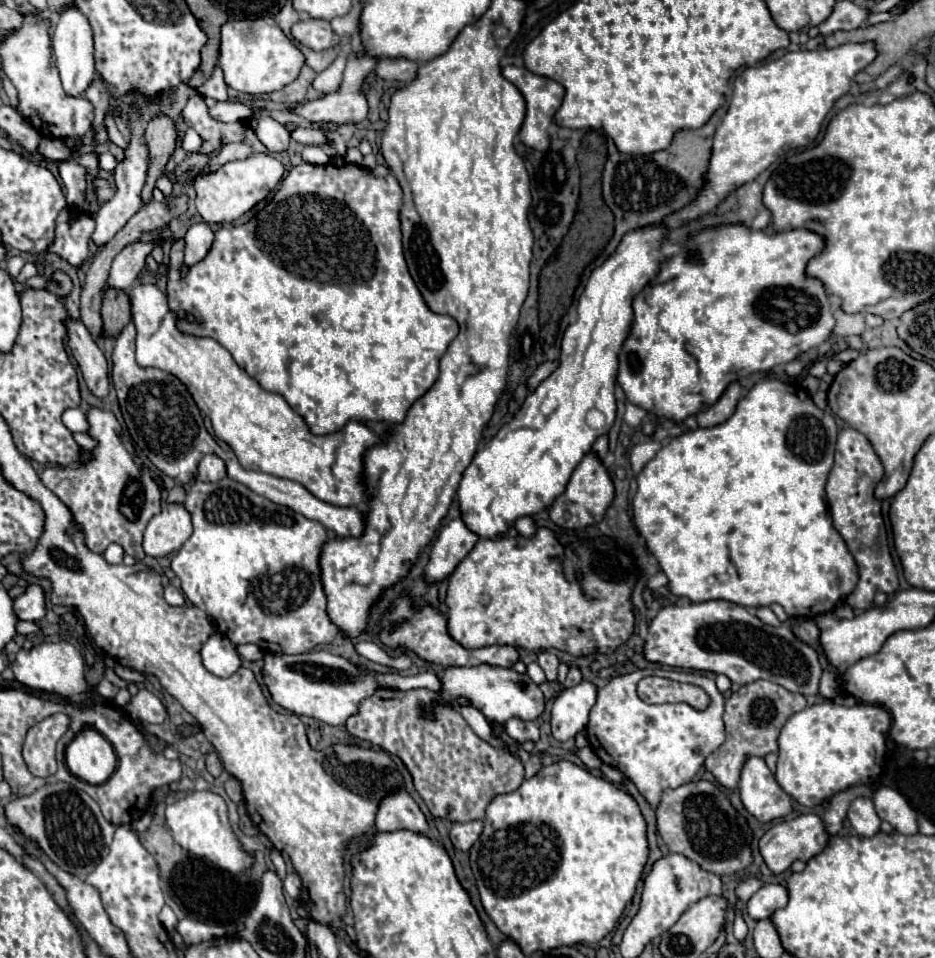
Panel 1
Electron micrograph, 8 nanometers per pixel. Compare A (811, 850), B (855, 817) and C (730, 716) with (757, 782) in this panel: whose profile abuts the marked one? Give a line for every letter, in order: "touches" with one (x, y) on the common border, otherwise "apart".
A: touches (783, 819)
B: apart
C: touches (743, 766)

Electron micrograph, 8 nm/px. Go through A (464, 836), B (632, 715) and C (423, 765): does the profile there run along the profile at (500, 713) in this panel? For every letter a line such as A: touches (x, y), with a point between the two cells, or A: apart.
A: apart
B: apart
C: touches (435, 708)

